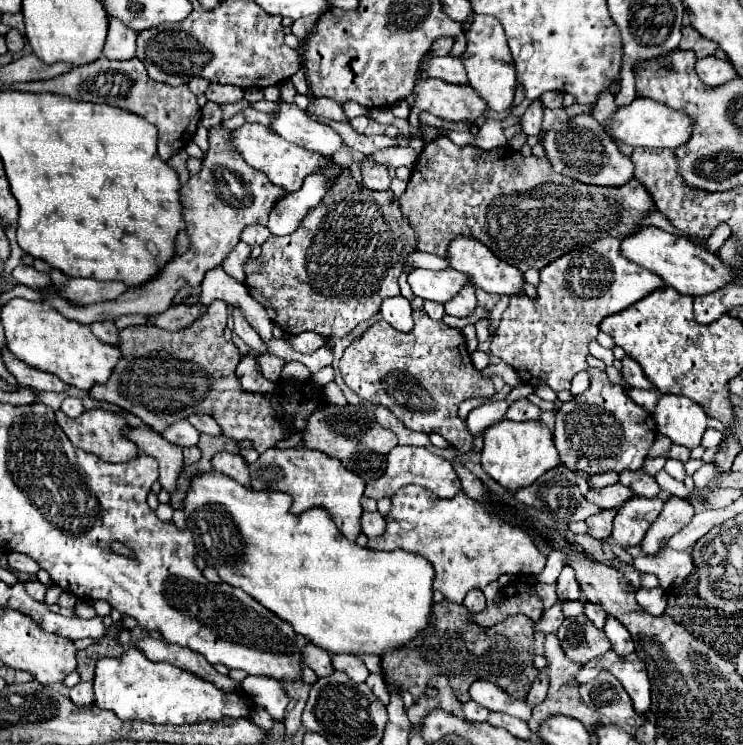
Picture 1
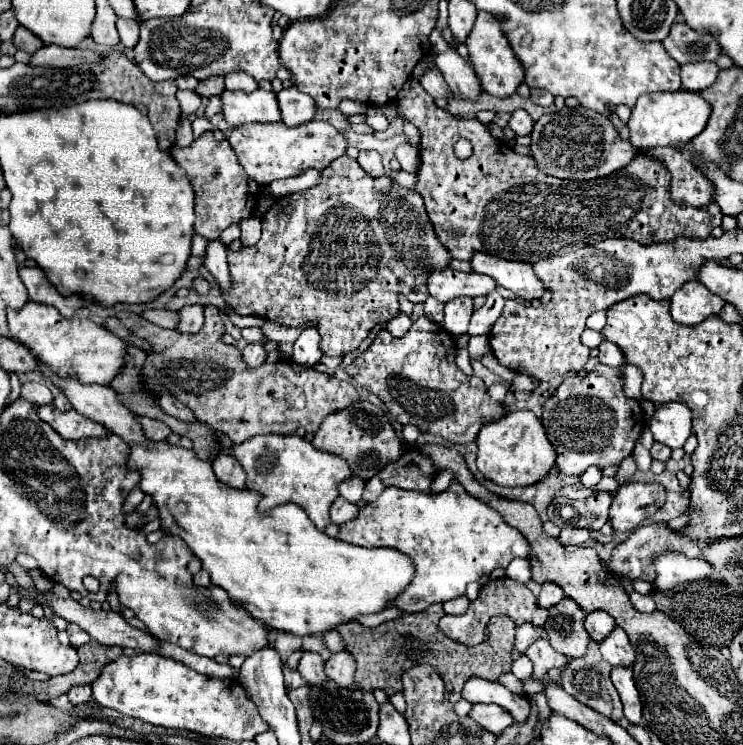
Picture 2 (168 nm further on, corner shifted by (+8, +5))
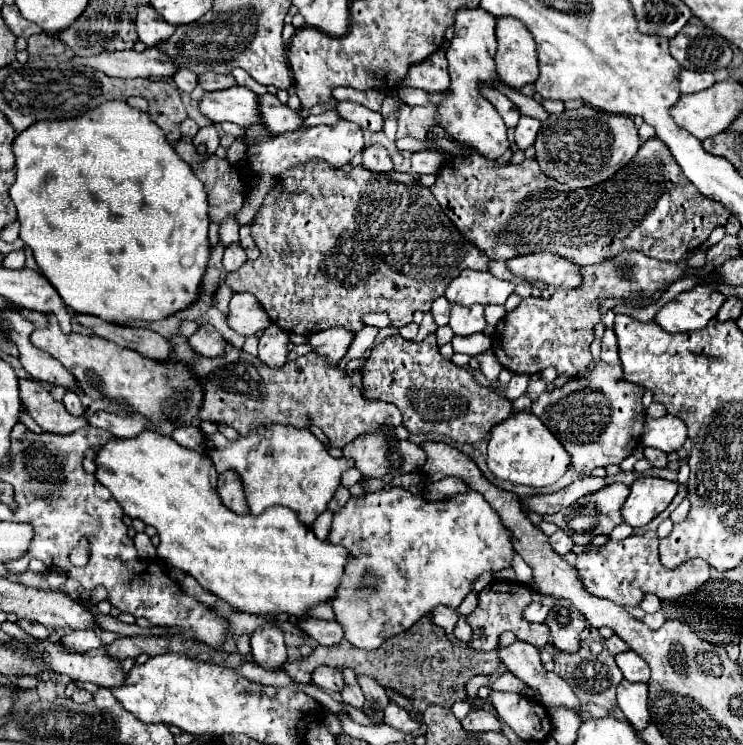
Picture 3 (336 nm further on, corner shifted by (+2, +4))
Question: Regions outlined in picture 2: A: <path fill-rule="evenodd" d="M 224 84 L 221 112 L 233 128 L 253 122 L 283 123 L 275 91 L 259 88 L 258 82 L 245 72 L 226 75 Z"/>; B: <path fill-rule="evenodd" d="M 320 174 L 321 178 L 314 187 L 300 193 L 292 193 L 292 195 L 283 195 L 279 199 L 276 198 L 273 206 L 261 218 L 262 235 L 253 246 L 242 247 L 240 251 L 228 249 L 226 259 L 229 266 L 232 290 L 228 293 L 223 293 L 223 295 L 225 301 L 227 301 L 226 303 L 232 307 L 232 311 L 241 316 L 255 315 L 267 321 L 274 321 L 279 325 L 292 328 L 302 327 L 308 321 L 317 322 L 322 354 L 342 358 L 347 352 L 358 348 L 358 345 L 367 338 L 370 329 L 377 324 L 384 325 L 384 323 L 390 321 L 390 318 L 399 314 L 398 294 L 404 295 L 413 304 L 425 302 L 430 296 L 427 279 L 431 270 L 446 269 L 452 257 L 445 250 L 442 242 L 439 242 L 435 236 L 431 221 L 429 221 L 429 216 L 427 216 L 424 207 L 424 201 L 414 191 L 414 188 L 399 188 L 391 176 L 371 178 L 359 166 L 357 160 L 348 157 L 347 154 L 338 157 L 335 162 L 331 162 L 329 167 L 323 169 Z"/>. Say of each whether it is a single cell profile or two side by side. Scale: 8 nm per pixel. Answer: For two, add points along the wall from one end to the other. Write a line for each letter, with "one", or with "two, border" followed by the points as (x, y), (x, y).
A: two, border (258, 88), (251, 92), (226, 89)
B: one

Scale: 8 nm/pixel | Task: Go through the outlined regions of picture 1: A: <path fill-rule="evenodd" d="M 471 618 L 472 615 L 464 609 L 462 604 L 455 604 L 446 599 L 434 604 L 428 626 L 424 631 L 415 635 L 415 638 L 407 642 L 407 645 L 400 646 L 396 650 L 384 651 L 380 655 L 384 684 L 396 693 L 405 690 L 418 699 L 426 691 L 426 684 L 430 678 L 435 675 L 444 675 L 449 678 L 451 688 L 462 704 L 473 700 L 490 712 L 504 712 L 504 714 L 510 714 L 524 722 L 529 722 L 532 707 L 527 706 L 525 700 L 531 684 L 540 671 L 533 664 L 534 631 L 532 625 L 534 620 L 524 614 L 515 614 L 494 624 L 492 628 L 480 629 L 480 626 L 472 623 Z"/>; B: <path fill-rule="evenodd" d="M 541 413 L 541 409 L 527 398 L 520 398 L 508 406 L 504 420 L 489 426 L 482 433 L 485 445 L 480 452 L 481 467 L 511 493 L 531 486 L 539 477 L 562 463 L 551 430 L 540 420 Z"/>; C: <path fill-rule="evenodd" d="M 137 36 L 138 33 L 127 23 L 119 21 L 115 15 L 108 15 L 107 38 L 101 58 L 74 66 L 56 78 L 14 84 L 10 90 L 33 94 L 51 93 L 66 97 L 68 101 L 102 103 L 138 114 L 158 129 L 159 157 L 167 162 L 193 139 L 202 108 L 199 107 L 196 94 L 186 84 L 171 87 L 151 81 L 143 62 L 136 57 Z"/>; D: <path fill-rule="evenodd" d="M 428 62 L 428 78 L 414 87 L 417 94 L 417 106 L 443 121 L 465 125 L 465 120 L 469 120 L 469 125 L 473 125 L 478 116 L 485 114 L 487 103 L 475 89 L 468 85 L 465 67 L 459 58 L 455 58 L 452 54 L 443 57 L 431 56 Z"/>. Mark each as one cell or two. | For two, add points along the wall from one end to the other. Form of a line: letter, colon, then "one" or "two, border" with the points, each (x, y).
A: two, border (470, 699), (468, 688), (477, 679), (486, 679), (496, 683), (513, 697), (524, 700)
B: two, border (504, 419), (515, 421), (539, 419)
C: two, border (102, 57), (119, 59), (135, 57)
D: two, border (428, 78), (433, 77), (451, 84), (467, 85)

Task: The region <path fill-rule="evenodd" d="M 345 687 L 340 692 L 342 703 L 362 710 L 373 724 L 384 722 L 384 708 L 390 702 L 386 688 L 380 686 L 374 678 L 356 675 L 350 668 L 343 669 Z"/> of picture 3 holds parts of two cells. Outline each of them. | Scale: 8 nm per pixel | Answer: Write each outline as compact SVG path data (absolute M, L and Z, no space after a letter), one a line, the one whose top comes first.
M350 668L343 669L343 675L345 687L342 687L342 692L340 692L343 699L342 703L357 710L363 710L365 698L361 686L357 682L357 675Z
M363 674L357 675L357 682L365 698L362 712L365 712L373 724L381 725L384 722L384 708L390 702L386 688L380 686L374 678Z

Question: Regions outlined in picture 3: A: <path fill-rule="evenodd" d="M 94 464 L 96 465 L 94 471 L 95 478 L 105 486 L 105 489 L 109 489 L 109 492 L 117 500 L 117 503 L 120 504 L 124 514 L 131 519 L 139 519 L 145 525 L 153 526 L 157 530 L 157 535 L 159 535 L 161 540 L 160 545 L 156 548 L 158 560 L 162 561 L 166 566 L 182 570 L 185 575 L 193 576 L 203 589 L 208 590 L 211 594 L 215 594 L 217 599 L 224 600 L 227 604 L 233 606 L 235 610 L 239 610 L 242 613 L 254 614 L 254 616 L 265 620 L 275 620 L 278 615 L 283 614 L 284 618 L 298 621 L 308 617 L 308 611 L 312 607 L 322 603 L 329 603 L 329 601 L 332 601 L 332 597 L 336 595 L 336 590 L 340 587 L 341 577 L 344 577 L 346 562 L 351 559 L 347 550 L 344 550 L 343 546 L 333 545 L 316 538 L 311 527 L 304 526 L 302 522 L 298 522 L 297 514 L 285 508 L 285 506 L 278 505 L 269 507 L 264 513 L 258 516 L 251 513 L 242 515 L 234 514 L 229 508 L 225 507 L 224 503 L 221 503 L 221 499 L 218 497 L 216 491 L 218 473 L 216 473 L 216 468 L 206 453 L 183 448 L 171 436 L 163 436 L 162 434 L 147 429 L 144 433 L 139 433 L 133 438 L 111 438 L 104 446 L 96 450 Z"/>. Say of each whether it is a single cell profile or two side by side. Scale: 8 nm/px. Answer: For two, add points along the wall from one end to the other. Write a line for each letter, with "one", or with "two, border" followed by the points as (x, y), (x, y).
A: one

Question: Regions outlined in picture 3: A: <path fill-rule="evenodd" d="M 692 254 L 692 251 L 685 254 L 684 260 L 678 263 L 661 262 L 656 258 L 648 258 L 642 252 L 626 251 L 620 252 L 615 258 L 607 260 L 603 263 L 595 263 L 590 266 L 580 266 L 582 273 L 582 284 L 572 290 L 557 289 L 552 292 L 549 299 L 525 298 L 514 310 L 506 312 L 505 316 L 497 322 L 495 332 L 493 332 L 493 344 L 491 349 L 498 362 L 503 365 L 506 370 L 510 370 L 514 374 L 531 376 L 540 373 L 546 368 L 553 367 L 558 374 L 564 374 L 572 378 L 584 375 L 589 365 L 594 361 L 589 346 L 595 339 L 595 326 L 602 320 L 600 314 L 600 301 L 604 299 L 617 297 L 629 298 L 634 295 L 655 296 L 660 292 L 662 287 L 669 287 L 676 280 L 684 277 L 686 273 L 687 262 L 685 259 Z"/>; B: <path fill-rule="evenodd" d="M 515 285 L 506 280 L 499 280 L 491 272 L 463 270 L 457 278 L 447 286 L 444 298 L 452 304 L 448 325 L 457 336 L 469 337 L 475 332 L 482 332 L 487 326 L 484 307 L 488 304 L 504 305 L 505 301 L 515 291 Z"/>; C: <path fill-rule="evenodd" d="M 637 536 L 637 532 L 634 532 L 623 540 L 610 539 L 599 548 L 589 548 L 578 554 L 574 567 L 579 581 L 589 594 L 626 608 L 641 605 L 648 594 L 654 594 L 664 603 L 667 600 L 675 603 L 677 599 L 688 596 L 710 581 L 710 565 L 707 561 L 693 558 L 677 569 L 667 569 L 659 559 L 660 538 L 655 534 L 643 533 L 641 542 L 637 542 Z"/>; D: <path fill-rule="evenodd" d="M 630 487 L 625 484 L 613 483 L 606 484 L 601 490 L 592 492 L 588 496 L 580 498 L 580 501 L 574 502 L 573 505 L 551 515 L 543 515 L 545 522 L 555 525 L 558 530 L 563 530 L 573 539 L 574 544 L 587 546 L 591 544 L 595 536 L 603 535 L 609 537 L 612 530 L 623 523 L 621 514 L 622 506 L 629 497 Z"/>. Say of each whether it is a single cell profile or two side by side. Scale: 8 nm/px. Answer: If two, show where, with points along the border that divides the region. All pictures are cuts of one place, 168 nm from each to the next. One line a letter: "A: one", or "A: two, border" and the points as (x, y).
A: one
B: two, border (452, 305), (457, 303), (461, 305), (480, 304), (482, 306)
C: one
D: one

